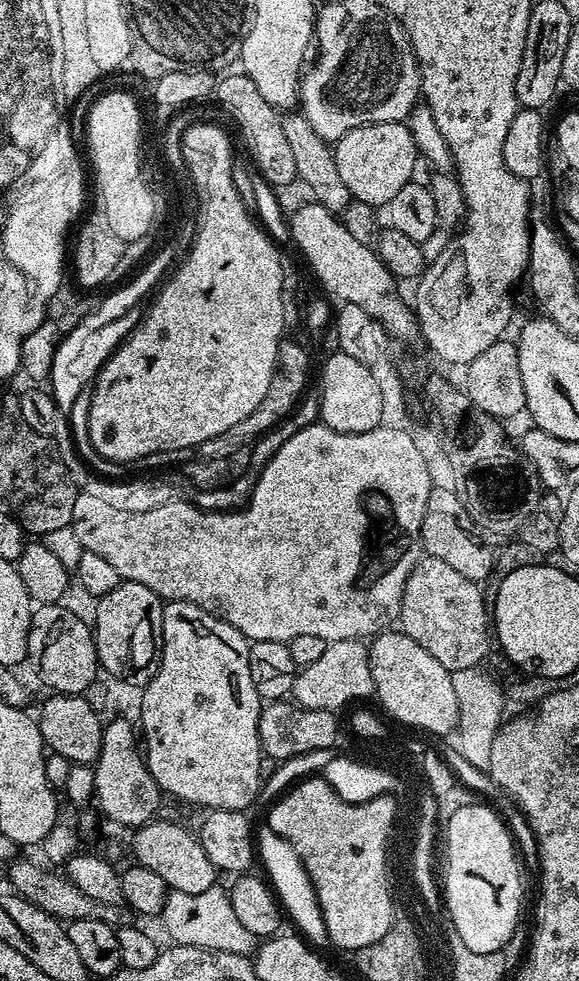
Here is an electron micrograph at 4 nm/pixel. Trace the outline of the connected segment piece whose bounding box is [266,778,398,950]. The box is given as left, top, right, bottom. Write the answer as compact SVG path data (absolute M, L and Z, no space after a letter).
M323 778L301 779L295 786L288 788L267 809L267 827L294 846L294 851L301 859L306 874L316 892L322 918L333 945L355 950L370 946L375 936L383 933L386 926L386 893L384 893L384 862L386 860L386 834L397 823L395 795L379 796L373 800L363 800L355 804L346 802Z

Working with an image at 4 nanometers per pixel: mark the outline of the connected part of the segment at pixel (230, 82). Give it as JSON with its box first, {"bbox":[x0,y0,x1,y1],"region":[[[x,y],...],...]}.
{"bbox":[215,71,298,189],"region":[[[232,71],[224,74],[229,76],[224,76],[221,80],[219,77],[215,81],[215,103],[228,112],[232,124],[236,123],[236,128],[244,139],[244,148],[248,151],[249,158],[256,163],[255,171],[258,175],[274,189],[287,183],[294,183],[298,177],[286,133],[282,130],[281,113],[274,106],[270,106],[266,98],[262,98],[258,86],[254,86],[254,82],[250,82],[250,78],[245,76],[243,71]]]}

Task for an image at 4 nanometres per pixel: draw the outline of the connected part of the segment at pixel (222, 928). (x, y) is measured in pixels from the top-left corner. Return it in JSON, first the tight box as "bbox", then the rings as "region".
{"bbox":[162,886,258,956],"region":[[[217,886],[202,890],[202,894],[182,894],[169,891],[166,906],[162,913],[164,928],[168,931],[169,941],[182,946],[212,948],[215,952],[229,952],[239,956],[248,956],[257,947],[258,940],[238,922],[234,915],[234,906],[230,906],[228,892]]]}

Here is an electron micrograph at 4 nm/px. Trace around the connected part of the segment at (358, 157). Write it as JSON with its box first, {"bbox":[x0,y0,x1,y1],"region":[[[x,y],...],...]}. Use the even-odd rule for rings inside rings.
{"bbox":[334,123,418,210],"region":[[[407,123],[358,126],[335,141],[334,151],[338,174],[342,174],[342,182],[346,182],[346,190],[350,190],[353,201],[371,204],[380,210],[402,190],[402,186],[413,183],[418,153]]]}

